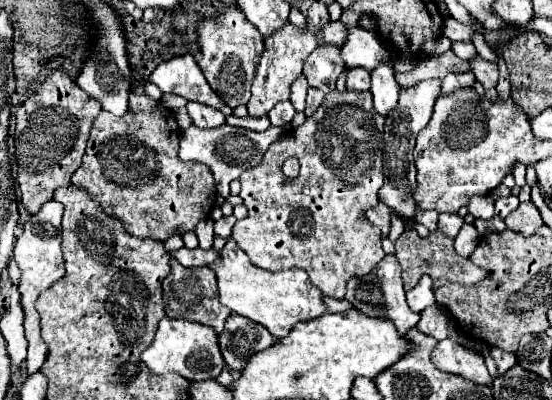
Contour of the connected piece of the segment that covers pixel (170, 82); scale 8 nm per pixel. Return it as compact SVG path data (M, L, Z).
M192 54L176 56L172 60L162 62L148 78L154 82L162 92L172 92L178 96L184 96L186 100L196 100L208 106L218 108L224 116L232 114L232 108L226 106L218 94L210 88L208 80L204 78L200 66L196 64Z

